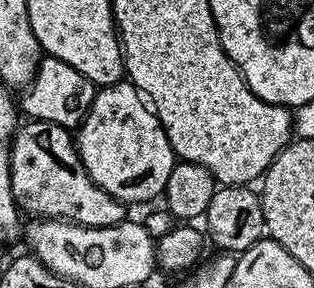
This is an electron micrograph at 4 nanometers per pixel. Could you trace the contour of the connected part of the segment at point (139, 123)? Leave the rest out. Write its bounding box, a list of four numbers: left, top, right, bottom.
[76,79,176,207]

